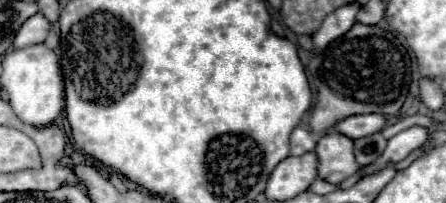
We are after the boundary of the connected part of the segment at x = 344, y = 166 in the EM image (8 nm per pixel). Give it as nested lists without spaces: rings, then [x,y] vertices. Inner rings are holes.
[[[329,132],[319,138],[315,154],[319,156],[319,178],[339,184],[359,170],[353,156],[353,140],[339,132]]]

